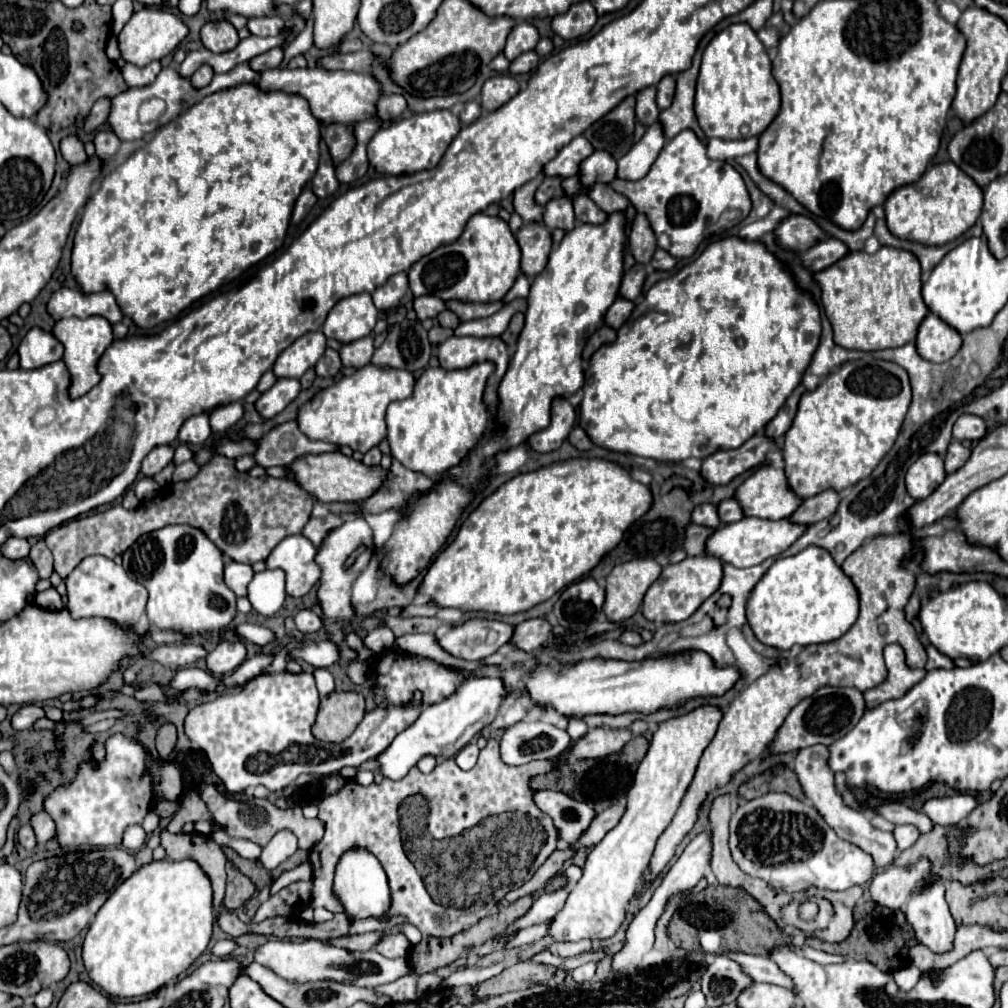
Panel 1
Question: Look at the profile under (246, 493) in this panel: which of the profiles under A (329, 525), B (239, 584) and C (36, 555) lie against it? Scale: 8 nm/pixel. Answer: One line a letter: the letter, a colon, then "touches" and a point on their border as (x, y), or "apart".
A: touches (306, 523)
B: touches (239, 561)
C: touches (50, 551)

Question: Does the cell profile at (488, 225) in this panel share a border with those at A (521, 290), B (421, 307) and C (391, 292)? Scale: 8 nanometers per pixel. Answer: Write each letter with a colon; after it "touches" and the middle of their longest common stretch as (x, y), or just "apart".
A: touches (510, 286)
B: touches (431, 295)
C: touches (408, 282)

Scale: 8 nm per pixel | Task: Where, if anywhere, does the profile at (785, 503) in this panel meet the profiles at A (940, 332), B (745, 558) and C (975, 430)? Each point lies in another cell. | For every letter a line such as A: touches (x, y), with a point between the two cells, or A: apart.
A: apart
B: touches (767, 518)
C: apart

